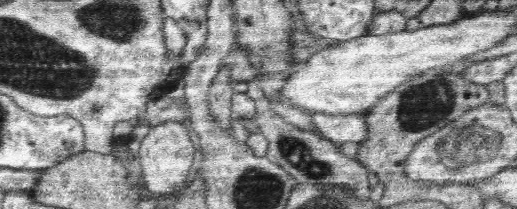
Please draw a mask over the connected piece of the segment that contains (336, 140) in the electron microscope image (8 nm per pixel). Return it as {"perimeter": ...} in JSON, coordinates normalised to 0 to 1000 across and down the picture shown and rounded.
{"perimeter":[[[609,541],[603,550],[605,598],[619,627],[621,660],[640,675],[648,694],[663,684],[698,684],[714,651],[706,541],[681,541],[675,550],[629,550]]]}

